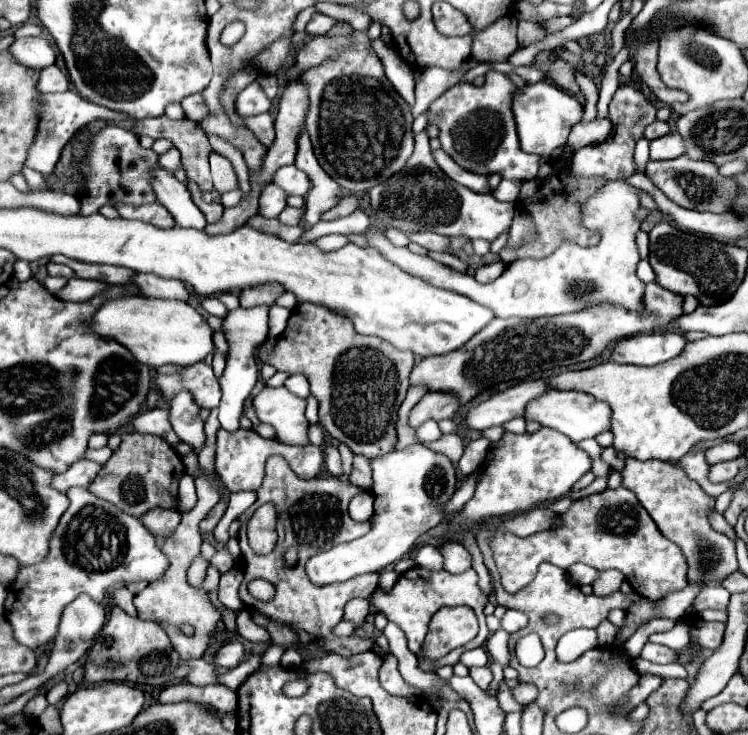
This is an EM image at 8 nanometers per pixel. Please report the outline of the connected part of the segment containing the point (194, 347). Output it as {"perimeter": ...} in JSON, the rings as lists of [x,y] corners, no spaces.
{"perimeter":[[[145,296],[109,300],[95,312],[91,330],[115,338],[119,344],[127,346],[139,362],[151,368],[165,364],[195,364],[205,360],[213,350],[213,330],[207,320],[191,304],[179,300],[155,300]]]}

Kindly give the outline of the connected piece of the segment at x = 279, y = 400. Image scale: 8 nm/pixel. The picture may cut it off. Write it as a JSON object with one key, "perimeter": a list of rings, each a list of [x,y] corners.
{"perimeter":[[[263,388],[255,400],[255,410],[261,422],[277,430],[277,440],[283,444],[307,444],[309,422],[305,418],[305,400],[293,396],[287,388]]]}

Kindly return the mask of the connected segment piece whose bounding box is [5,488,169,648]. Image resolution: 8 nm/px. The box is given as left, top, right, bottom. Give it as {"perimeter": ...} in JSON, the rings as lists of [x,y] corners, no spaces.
{"perimeter":[[[71,488],[67,498],[71,504],[51,538],[49,556],[39,564],[21,566],[15,582],[9,586],[9,598],[5,602],[7,620],[13,626],[15,640],[29,648],[37,648],[55,638],[63,608],[81,592],[103,604],[109,598],[107,594],[123,588],[127,582],[161,580],[169,566],[155,534],[139,518],[121,512],[85,488]]]}

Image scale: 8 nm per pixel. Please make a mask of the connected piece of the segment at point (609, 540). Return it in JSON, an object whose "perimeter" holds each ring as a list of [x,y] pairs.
{"perimeter":[[[617,488],[617,490],[605,490],[581,500],[575,500],[573,506],[561,514],[561,528],[559,530],[549,530],[549,532],[539,532],[533,534],[529,538],[515,538],[513,534],[497,534],[491,540],[491,548],[495,552],[495,562],[497,568],[501,572],[501,584],[507,592],[517,592],[521,588],[525,588],[533,578],[535,572],[539,568],[539,564],[549,562],[555,564],[563,570],[567,570],[569,566],[581,562],[587,566],[593,566],[597,570],[621,570],[627,578],[627,582],[633,586],[633,590],[641,596],[645,596],[647,600],[661,600],[665,594],[681,590],[683,588],[683,578],[687,574],[687,564],[683,554],[679,552],[679,548],[667,540],[661,530],[655,526],[653,518],[647,514],[647,510],[639,504],[637,496],[627,490],[627,488]]]}

